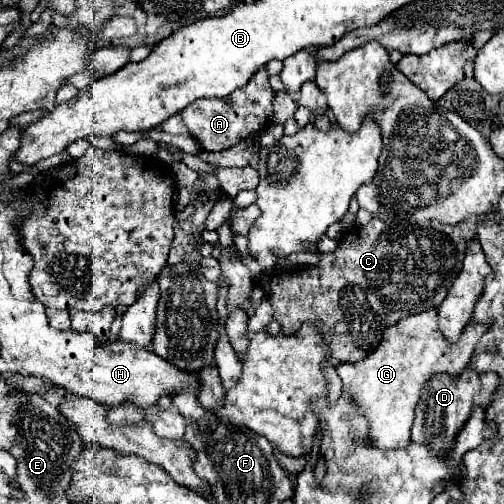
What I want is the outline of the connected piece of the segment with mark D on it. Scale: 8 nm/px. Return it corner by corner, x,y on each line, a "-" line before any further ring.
467,365
459,377
449,377
447,373
437,373
427,381
423,393
419,397
419,405
415,407
415,421
411,429
411,441
427,443
435,453
443,453
451,449
455,435
465,425
475,405
489,405
491,395
499,383
495,373
477,373

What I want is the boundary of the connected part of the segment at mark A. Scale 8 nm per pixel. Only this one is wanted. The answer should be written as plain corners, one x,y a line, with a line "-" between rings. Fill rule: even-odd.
259,69
259,73
255,73
255,77
251,77
243,89
237,89
235,93
219,99
193,101
187,105
187,109
183,109
181,117
187,131
201,143
205,151
225,151
263,131
271,123
273,97
275,91
269,85
269,75
265,69

